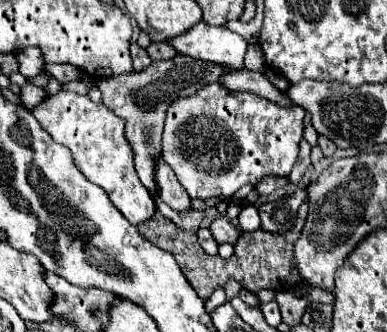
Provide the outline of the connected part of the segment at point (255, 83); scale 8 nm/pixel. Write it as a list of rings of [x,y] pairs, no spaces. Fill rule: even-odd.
[[[241,70],[241,72],[233,72],[227,76],[221,76],[221,86],[225,86],[227,90],[247,90],[253,92],[257,96],[263,96],[271,102],[277,102],[281,106],[291,106],[291,102],[287,102],[287,98],[283,98],[283,92],[277,90],[261,72],[251,72],[251,70]]]

